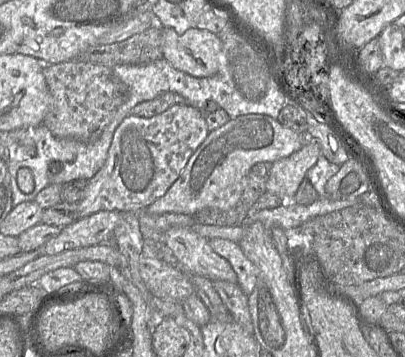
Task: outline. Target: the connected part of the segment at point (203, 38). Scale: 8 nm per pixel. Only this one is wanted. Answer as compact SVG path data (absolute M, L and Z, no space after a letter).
M167 27L162 31L163 56L174 68L198 78L218 73L223 44L217 34L196 27L183 34Z

